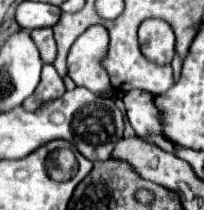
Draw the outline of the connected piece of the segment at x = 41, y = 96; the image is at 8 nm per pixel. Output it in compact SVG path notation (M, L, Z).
M43 65L43 73L41 73L41 83L37 85L35 93L25 99L23 107L27 111L35 111L37 107L41 107L45 101L51 101L51 99L57 99L65 93L65 85L63 85L63 79L59 77L59 73L55 71L53 65Z

